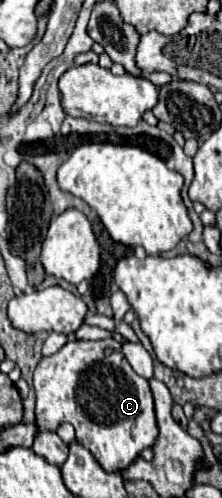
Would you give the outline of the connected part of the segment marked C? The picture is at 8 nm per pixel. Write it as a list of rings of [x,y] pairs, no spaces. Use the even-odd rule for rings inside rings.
[[[113,337],[103,341],[67,341],[57,353],[39,361],[33,373],[33,385],[37,393],[37,425],[43,425],[43,429],[47,431],[55,431],[59,423],[69,421],[75,427],[77,441],[85,449],[89,449],[95,461],[109,473],[127,469],[145,447],[151,447],[157,441],[159,427],[155,419],[149,381],[145,377],[139,377],[131,369],[129,361],[123,355],[121,343]],[[105,349],[111,349],[111,355],[105,355]]]

